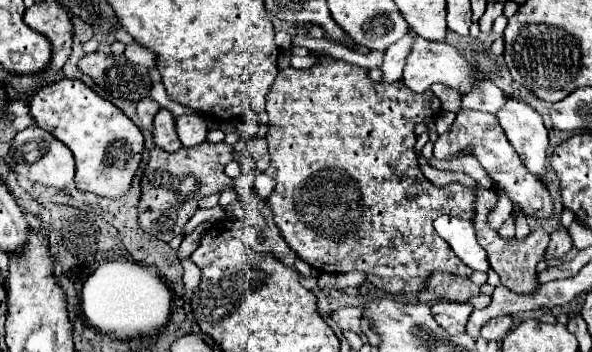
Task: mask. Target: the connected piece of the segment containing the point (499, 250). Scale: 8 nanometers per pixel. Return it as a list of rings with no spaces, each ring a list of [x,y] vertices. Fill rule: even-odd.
[[[479,184],[475,186],[475,202],[473,202],[473,212],[475,212],[475,218],[473,218],[473,228],[477,232],[477,240],[481,244],[481,248],[487,252],[487,260],[491,264],[491,268],[499,274],[501,278],[501,284],[517,294],[527,294],[527,292],[535,292],[535,288],[539,288],[537,284],[537,272],[535,272],[535,266],[537,262],[543,258],[543,252],[549,244],[549,234],[543,230],[543,228],[537,228],[533,230],[525,240],[501,240],[497,232],[493,232],[489,226],[487,226],[487,214],[495,208],[497,204],[497,194],[495,190],[485,190],[481,188]]]

